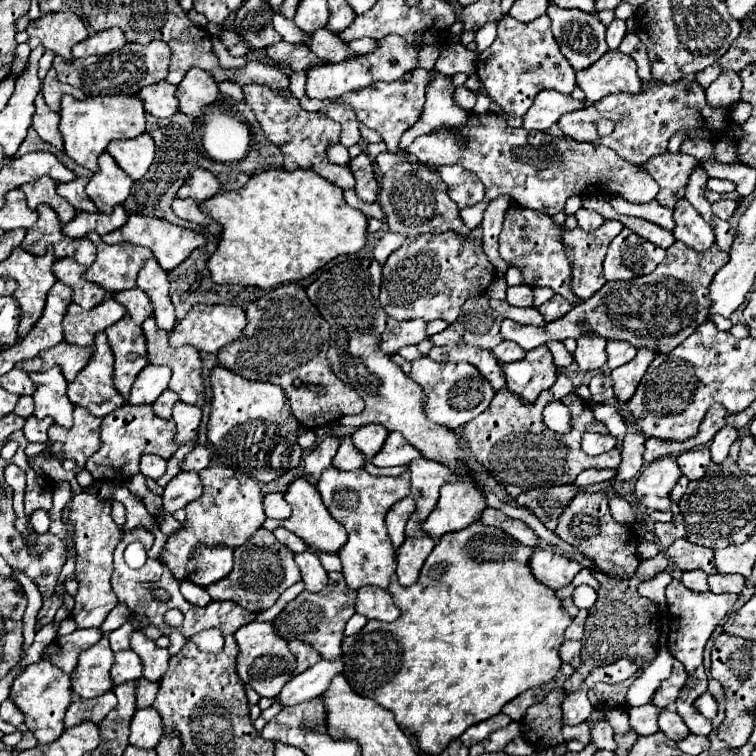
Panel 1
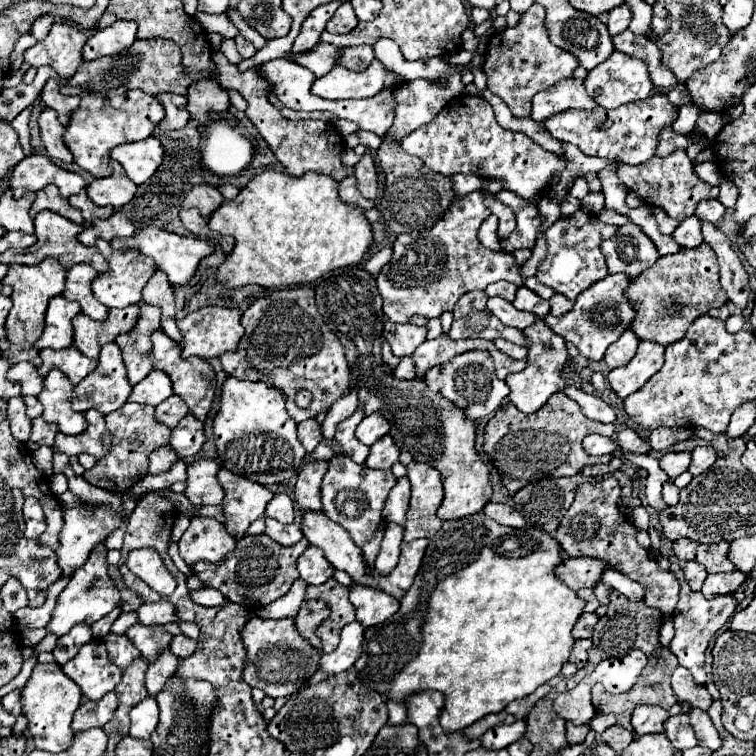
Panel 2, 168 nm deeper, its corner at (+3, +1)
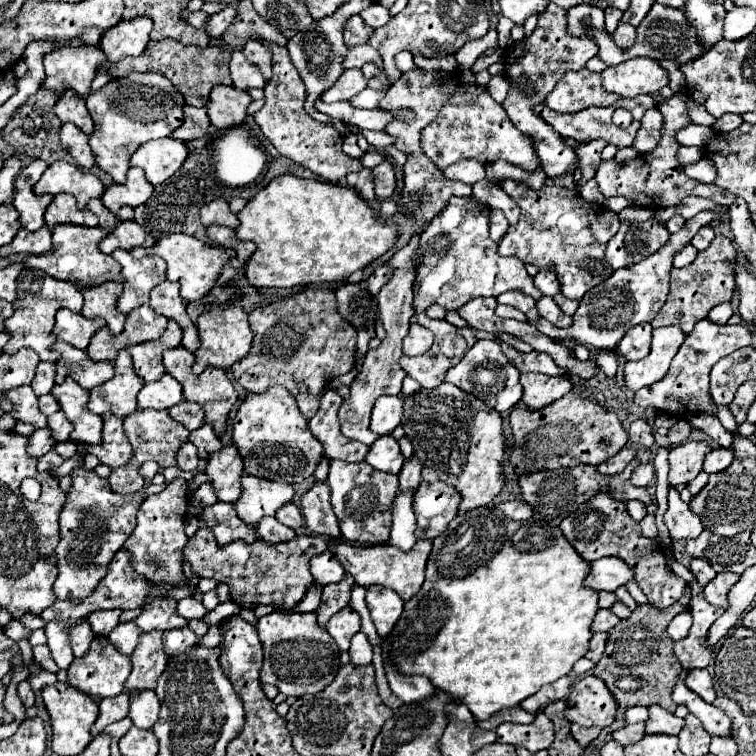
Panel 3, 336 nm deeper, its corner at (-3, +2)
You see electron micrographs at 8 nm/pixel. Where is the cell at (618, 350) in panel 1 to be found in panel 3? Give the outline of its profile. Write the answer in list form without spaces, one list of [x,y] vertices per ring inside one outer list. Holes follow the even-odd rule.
[[[637,324],[635,328],[627,330],[623,340],[617,346],[617,354],[623,360],[639,360],[649,354],[649,344],[651,344],[651,324]]]

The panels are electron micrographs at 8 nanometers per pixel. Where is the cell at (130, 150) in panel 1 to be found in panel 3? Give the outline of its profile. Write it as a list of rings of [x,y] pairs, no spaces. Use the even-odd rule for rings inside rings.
[[[175,138],[151,140],[131,156],[131,166],[139,166],[145,170],[147,180],[157,186],[173,176],[187,158],[187,144]]]

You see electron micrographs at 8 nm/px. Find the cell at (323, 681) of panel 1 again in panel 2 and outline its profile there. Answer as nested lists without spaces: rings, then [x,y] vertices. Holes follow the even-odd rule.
[[[351,621],[341,631],[339,647],[331,653],[321,655],[319,669],[327,675],[335,675],[351,669],[361,653],[361,641],[363,641],[363,625],[359,621]]]

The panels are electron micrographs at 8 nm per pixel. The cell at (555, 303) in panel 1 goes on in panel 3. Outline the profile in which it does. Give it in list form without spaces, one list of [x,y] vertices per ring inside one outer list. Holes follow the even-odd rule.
[[[561,292],[555,294],[555,302],[559,304],[559,308],[561,308],[567,316],[573,316],[575,310],[579,308],[579,302],[577,302],[577,300],[569,300],[569,298],[565,298]]]

